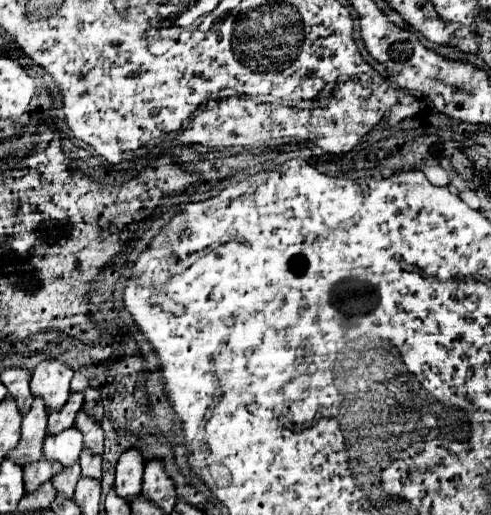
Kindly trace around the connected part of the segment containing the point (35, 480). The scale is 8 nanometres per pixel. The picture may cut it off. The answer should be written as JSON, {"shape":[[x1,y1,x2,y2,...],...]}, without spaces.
{"shape":[[39,459,35,463,29,463,23,467,23,481,25,481,25,491,33,493,37,491,41,485,49,483,53,479,53,475,57,475,57,471,61,471,63,467,59,463,53,463,49,459]]}

